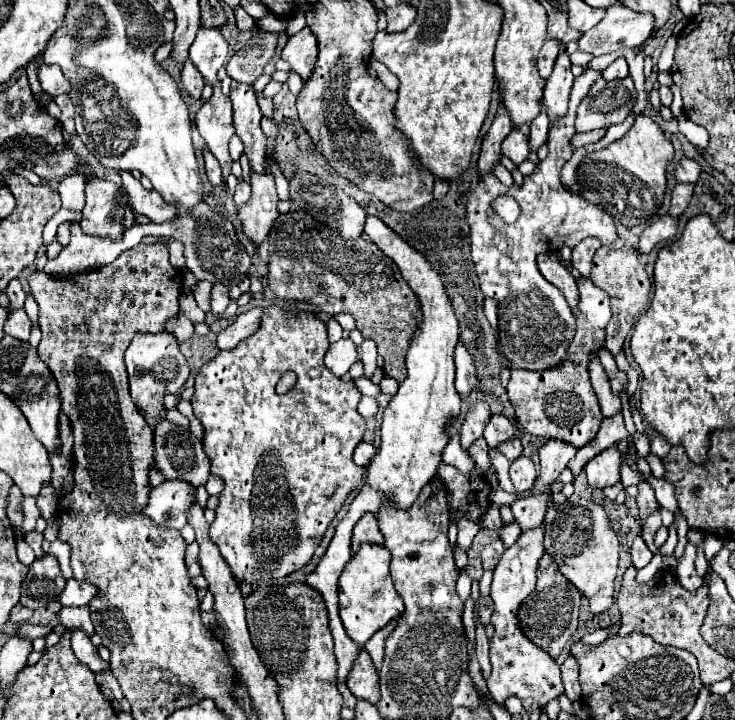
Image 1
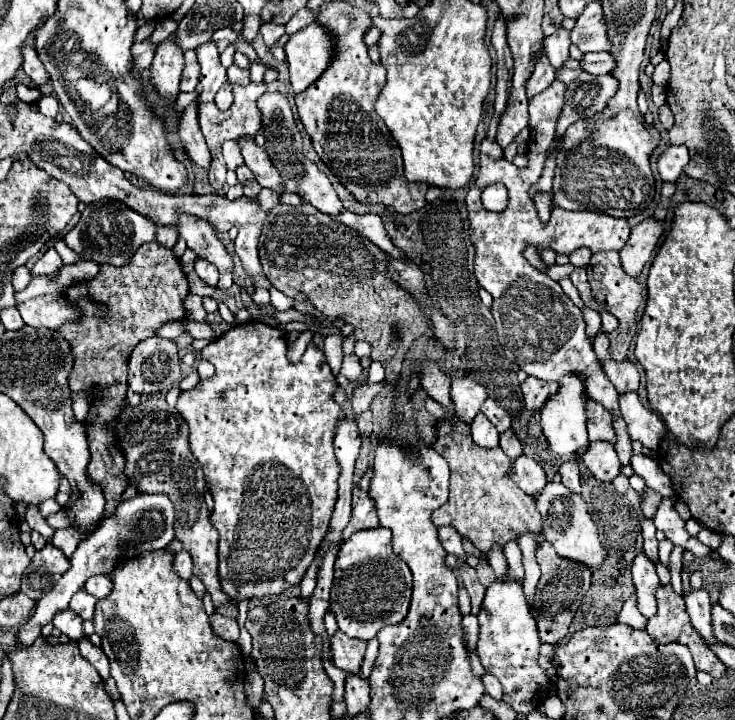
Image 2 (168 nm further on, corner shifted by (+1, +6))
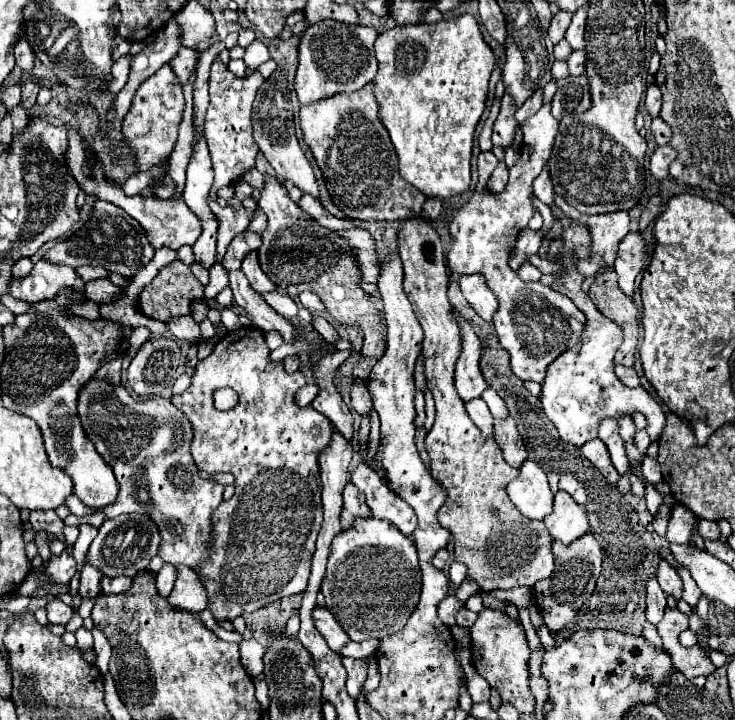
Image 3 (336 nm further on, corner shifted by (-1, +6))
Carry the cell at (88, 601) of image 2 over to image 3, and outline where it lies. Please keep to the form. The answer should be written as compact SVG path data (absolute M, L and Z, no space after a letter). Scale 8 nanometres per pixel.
M84 562L82 574L80 574L80 588L78 588L78 598L84 600L98 600L100 596L100 578L102 574L96 568L90 568L90 564Z

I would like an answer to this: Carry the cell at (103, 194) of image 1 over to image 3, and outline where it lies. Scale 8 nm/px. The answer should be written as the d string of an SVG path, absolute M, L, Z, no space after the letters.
M94 202L90 220L72 236L62 242L56 242L44 258L54 264L68 264L72 268L88 264L88 266L102 266L110 272L118 272L122 276L136 276L142 266L146 266L154 256L154 246L146 240L144 228L130 218L122 208L110 202Z

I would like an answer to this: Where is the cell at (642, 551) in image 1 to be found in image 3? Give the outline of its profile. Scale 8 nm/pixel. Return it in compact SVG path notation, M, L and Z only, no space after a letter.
M652 576L646 582L646 620L656 626L662 620L664 608L666 608L666 596L664 596L656 576Z

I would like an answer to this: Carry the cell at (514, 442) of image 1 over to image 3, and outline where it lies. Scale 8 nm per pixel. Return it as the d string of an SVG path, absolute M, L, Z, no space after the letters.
M514 418L494 422L494 440L504 452L506 462L514 468L520 468L522 462L526 460L526 448L522 444L522 436L518 434Z

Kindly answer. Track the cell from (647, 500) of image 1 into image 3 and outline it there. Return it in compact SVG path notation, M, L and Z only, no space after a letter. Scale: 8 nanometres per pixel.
M666 560L658 562L658 574L656 574L656 578L658 578L658 584L664 590L664 594L672 594L676 600L680 600L682 580L680 580L676 570Z

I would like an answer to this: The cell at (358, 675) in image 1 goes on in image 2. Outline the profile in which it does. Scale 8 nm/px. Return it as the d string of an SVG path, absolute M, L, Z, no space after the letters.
M336 630L336 634L330 638L330 648L332 648L332 660L338 668L352 674L360 672L360 664L366 652L364 640L350 638L342 630Z

